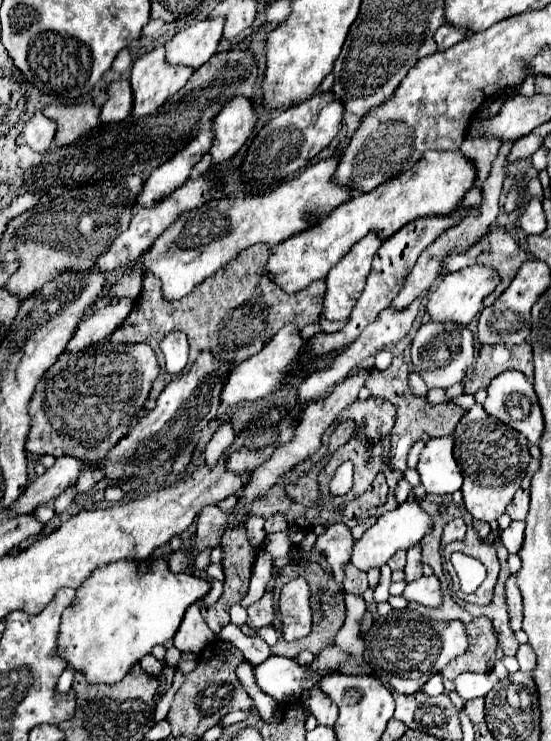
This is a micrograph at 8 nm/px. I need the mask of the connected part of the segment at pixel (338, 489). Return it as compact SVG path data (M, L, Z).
M344 462L330 480L330 494L332 496L343 496L349 492L352 488L352 474L354 474L354 466L350 462Z

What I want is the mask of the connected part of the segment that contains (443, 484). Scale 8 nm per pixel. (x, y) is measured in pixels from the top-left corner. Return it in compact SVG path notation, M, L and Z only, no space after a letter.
M452 436L432 438L420 452L418 474L430 494L454 494L462 486L462 474L454 460Z

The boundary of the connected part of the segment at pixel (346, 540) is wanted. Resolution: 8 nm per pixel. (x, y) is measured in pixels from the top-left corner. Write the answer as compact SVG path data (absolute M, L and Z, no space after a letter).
M332 524L332 526L326 526L326 530L318 536L316 546L314 546L316 554L308 556L306 560L316 562L316 556L324 554L326 560L328 560L328 564L334 570L334 580L340 586L342 578L344 578L344 564L350 560L352 546L354 546L354 540L352 540L350 530L346 526Z

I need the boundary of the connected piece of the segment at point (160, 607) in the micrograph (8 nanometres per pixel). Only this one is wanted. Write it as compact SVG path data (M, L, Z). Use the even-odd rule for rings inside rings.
M166 554L150 556L148 558L152 564L146 574L138 574L140 560L122 560L122 562L112 562L102 568L96 568L84 584L76 590L76 598L72 604L62 612L62 622L60 622L60 638L58 638L58 648L60 654L68 660L68 666L72 666L76 672L84 672L88 682L96 684L116 684L128 670L146 654L156 644L166 644L172 640L176 634L184 612L190 604L200 602L212 588L208 580L200 580L192 574L174 574L170 572L168 558Z

